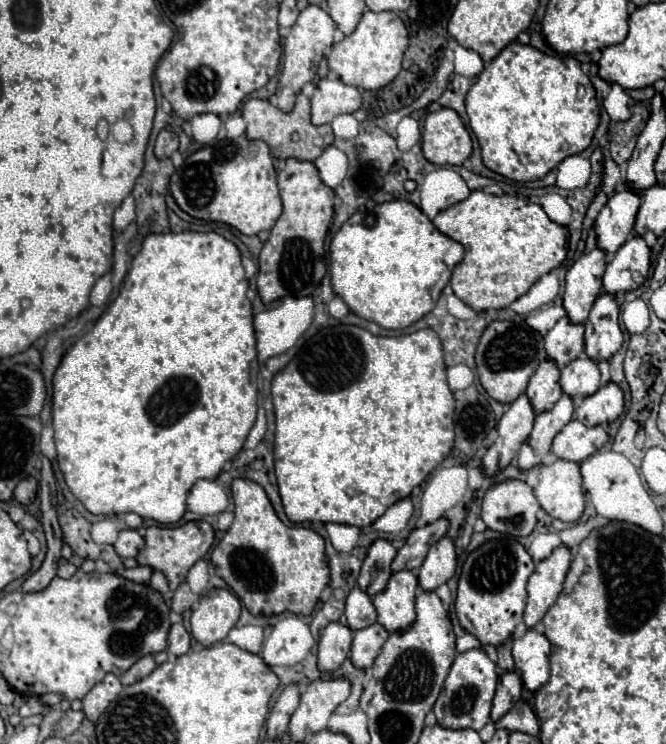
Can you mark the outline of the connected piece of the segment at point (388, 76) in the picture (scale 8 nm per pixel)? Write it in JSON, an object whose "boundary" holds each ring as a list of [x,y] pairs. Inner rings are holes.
{"boundary":[[[367,10],[355,32],[345,36],[345,40],[333,44],[327,62],[331,72],[343,84],[355,86],[360,90],[378,90],[385,87],[385,84],[393,82],[395,76],[401,72],[401,60],[407,46],[409,46],[407,28],[395,12]]]}

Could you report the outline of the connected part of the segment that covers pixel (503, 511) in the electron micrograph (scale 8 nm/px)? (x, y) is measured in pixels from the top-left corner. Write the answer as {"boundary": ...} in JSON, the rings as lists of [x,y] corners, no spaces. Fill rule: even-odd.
{"boundary":[[[507,480],[507,482],[493,486],[485,494],[481,518],[483,518],[483,522],[487,524],[489,530],[521,538],[521,536],[529,536],[533,532],[533,528],[537,524],[537,510],[539,510],[539,502],[533,496],[533,488],[529,488],[521,480]]]}

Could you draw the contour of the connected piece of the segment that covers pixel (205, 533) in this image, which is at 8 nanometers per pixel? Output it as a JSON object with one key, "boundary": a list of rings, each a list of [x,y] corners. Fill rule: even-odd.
{"boundary":[[[187,522],[183,526],[177,528],[159,528],[159,526],[149,526],[145,532],[145,548],[137,554],[137,562],[139,566],[149,564],[153,570],[159,570],[167,576],[169,580],[169,588],[177,588],[177,584],[181,584],[185,580],[185,574],[189,572],[189,568],[201,560],[207,550],[213,546],[215,542],[215,534],[213,528],[207,522]]]}

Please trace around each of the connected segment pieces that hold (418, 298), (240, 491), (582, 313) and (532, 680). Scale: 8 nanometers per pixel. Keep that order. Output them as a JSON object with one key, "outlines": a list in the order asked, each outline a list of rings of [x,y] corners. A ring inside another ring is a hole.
{"outlines":[[[[391,200],[375,208],[357,210],[333,236],[329,246],[331,284],[339,298],[345,300],[351,312],[365,320],[377,322],[381,328],[407,328],[435,308],[441,290],[449,284],[453,268],[463,260],[463,246],[445,234],[437,232],[433,222],[411,202]]],[[[237,478],[231,484],[231,492],[235,522],[211,554],[217,576],[229,584],[255,616],[273,616],[281,612],[309,616],[319,602],[323,588],[329,584],[325,540],[309,527],[286,526],[257,482]]],[[[595,248],[583,254],[567,272],[567,284],[563,292],[563,308],[571,324],[587,320],[589,310],[601,294],[601,278],[605,272],[605,252]]],[[[527,630],[527,634],[523,638],[513,640],[515,668],[519,670],[523,686],[527,690],[537,692],[537,688],[547,684],[549,652],[551,652],[549,640],[537,630]]]]}

